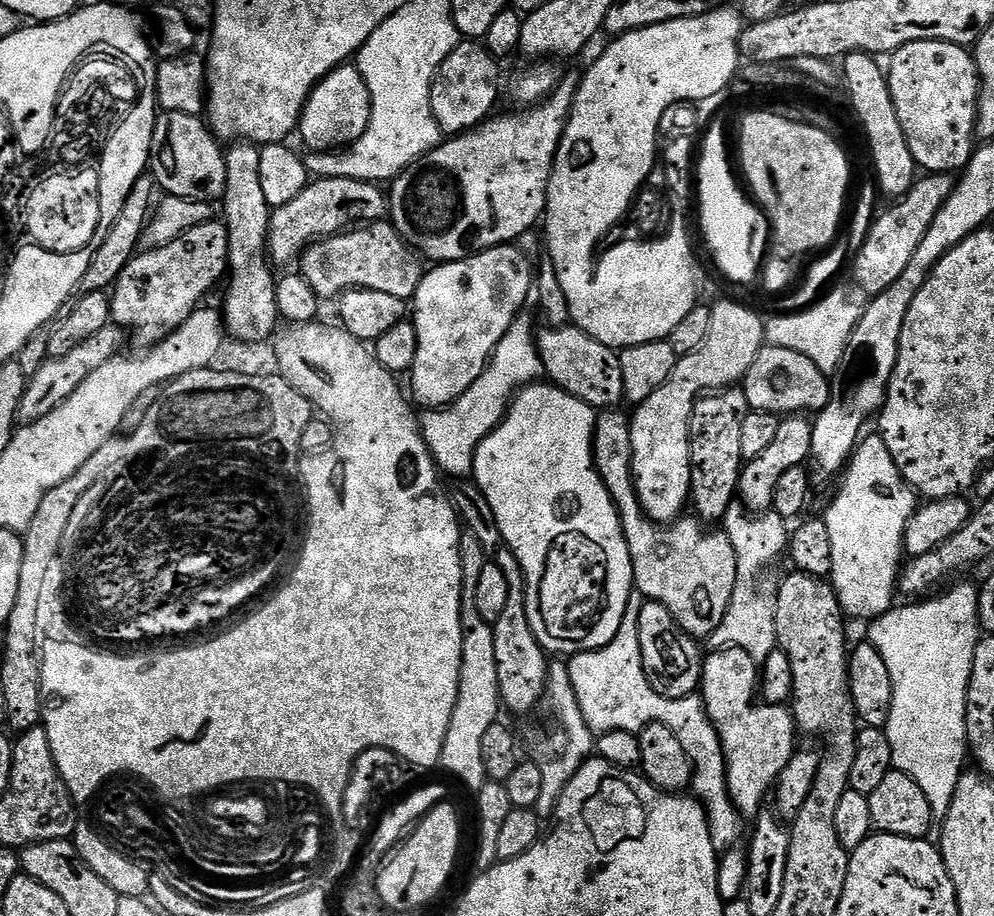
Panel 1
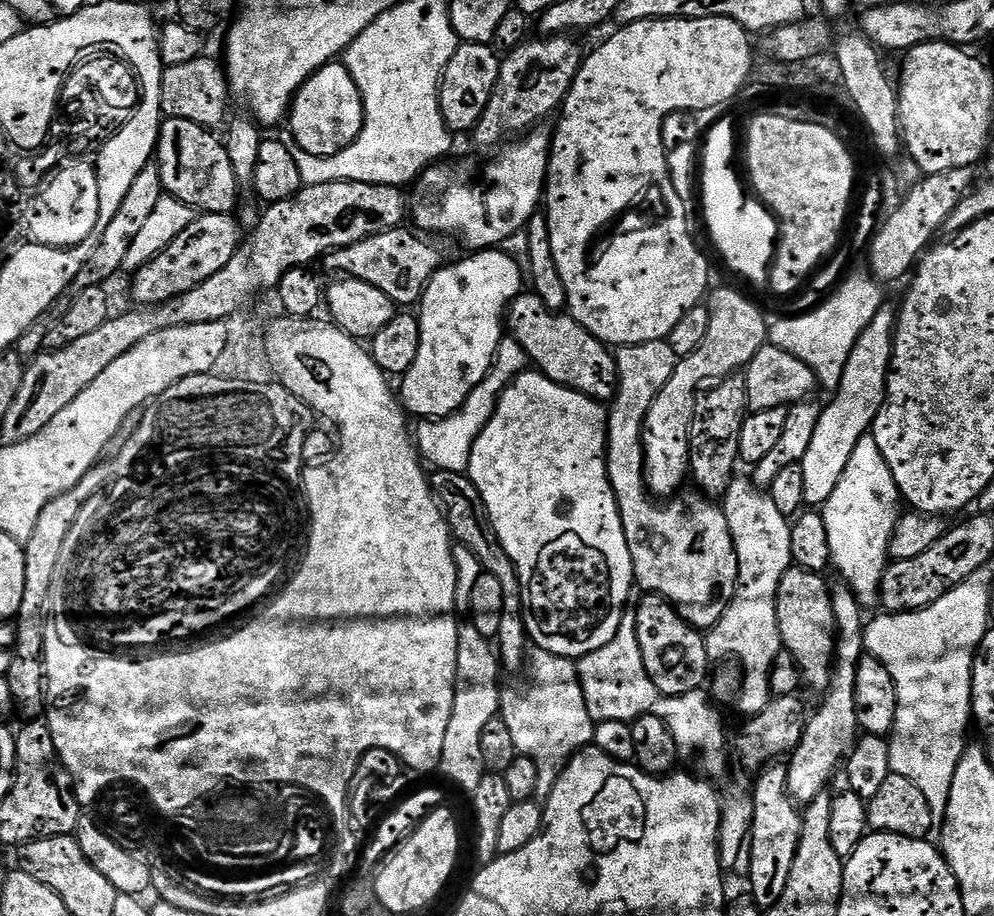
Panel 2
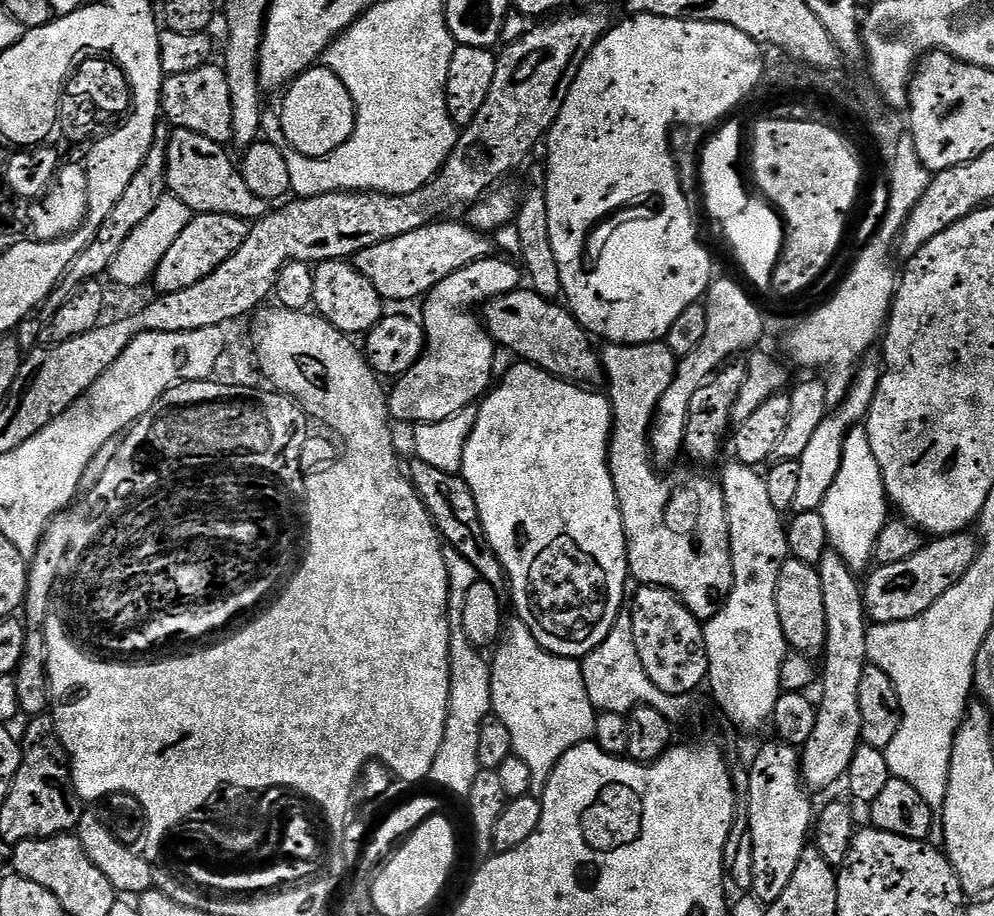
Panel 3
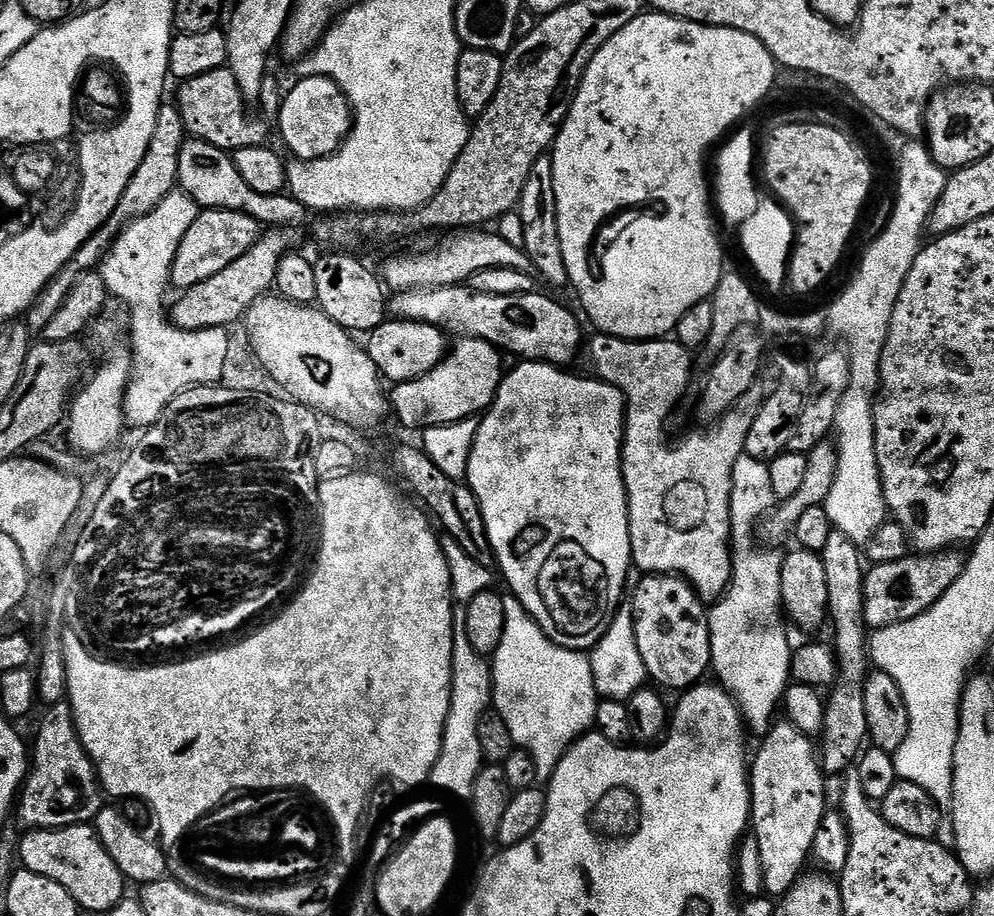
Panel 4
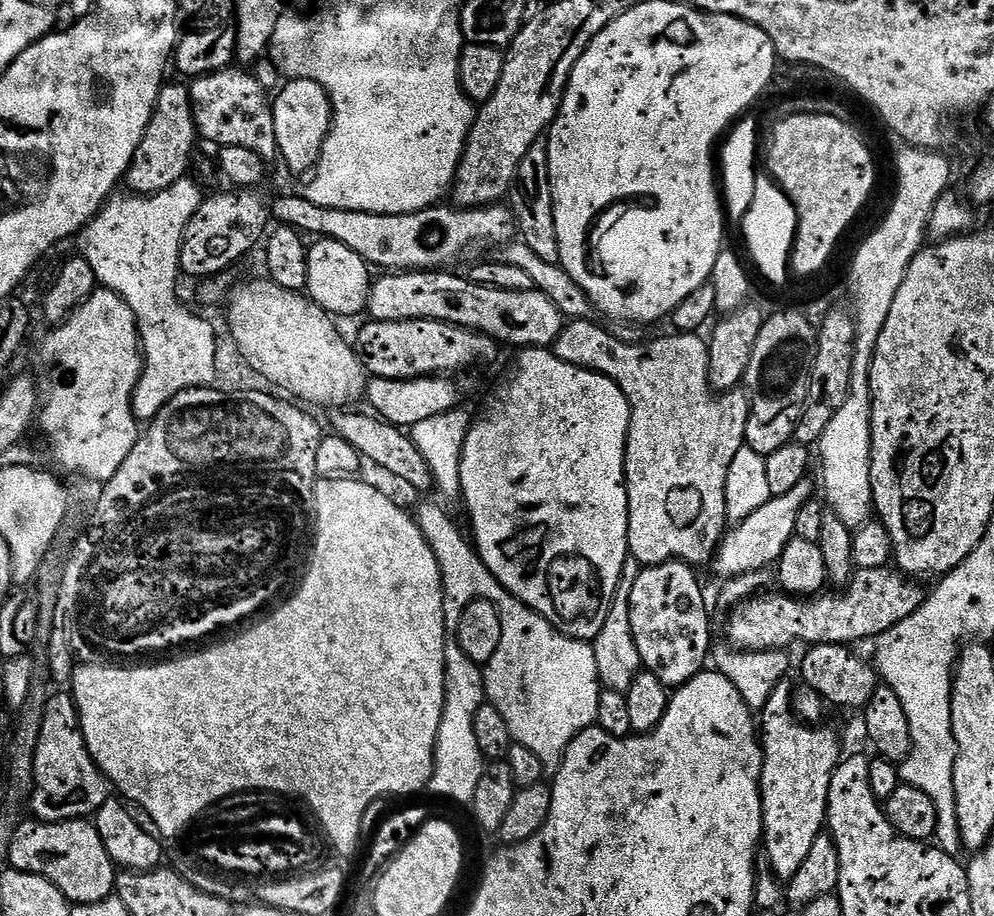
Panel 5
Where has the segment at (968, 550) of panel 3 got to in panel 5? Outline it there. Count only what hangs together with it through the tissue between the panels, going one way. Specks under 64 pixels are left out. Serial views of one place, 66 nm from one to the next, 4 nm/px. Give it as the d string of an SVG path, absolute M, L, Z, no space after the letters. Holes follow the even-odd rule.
M887 567L879 568L878 570L853 571L852 579L848 581L843 591L836 590L836 593L832 593L831 590L828 590L823 594L817 594L811 598L797 598L787 594L779 594L780 596L763 596L763 594L757 594L737 604L735 608L731 609L729 616L732 617L728 620L728 637L726 637L726 640L731 647L745 652L774 652L777 650L788 650L791 649L790 646L795 642L795 640L801 640L801 642L804 643L804 646L811 646L814 644L846 644L852 646L855 645L855 640L869 640L869 642L872 642L879 638L883 632L890 631L898 622L910 618L910 614L914 614L922 605L924 605L926 599L925 589L920 589L916 584L919 583L917 583L915 579L905 576L899 571L893 570L891 567Z

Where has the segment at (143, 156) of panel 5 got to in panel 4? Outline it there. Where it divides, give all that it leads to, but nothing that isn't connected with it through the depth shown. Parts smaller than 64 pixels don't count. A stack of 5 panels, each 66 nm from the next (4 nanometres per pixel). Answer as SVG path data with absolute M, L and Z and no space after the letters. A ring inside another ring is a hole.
M161 103L158 110L158 122L154 122L154 134L150 138L150 146L146 150L146 158L142 158L138 170L134 170L134 174L128 179L128 185L118 202L118 206L114 210L114 214L102 227L96 230L92 237L83 241L75 249L72 261L62 268L56 277L48 283L39 298L25 313L24 323L31 333L43 333L46 324L50 322L50 319L54 318L54 310L58 310L62 298L68 293L72 283L83 272L91 272L99 265L108 249L111 248L113 240L120 235L120 229L125 224L131 224L133 220L145 216L150 210L157 208L170 193L177 191L178 154L185 139L184 123L182 122L180 111L176 109L175 103Z

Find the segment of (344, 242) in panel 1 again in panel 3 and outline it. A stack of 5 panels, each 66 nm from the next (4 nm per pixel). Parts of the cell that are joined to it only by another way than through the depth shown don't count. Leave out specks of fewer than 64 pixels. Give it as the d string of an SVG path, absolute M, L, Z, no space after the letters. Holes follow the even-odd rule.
M445 218L418 230L410 230L410 234L378 242L378 246L370 246L370 250L362 250L354 257L356 269L366 278L370 278L370 282L385 301L419 301L427 297L428 293L434 290L434 286L442 282L442 278L450 278L454 270L462 270L493 255L493 237L489 233L478 232L471 224L459 224L456 220L459 219Z

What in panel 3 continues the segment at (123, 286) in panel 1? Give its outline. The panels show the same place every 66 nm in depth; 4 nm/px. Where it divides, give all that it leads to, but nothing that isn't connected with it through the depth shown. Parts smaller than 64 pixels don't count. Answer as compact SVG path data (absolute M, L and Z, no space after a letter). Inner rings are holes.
M193 215L186 230L182 230L182 234L174 238L174 246L166 250L166 258L158 262L156 273L150 278L153 285L156 283L155 291L163 294L174 290L186 290L186 286L194 286L194 282L202 282L207 276L214 274L214 270L218 270L218 266L222 266L222 262L233 256L238 246L242 246L242 242L246 242L249 227L249 221L241 220L238 216Z

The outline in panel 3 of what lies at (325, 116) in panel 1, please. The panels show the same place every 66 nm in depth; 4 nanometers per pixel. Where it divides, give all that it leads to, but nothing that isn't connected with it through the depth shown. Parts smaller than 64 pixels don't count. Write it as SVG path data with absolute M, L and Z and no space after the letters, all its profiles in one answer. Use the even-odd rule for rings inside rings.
M323 66L310 67L287 85L284 94L280 128L288 139L287 147L291 151L310 158L322 158L338 150L338 146L352 137L356 125L356 103L334 70Z

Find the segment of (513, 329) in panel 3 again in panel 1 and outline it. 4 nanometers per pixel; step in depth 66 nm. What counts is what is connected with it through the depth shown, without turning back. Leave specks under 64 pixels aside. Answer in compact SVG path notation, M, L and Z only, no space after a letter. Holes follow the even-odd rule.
M575 326L545 327L543 331L536 337L536 349L544 363L544 376L551 383L597 410L616 410L625 403L624 367L613 349Z

